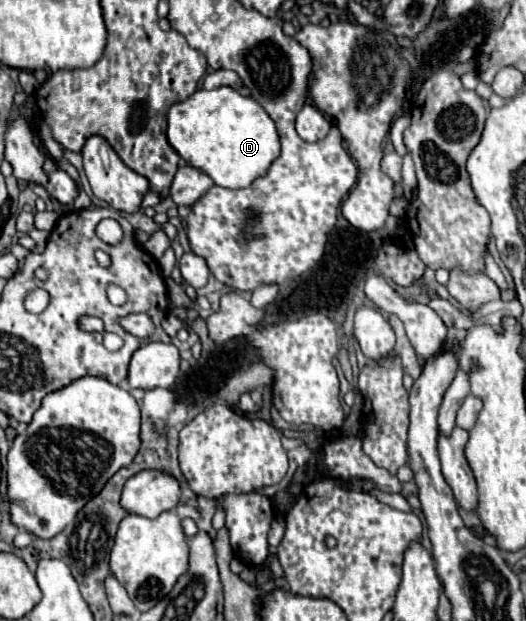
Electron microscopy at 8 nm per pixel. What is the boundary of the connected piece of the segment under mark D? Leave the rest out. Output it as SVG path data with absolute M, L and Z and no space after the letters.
M221 87L213 91L197 89L189 99L179 101L169 109L167 121L167 139L171 147L181 155L181 159L185 159L187 165L209 175L219 187L241 189L249 185L253 179L263 175L265 169L269 169L271 161L279 153L279 137L271 117L265 113L265 109L261 109L261 105L257 105L253 97L243 97L231 87Z

